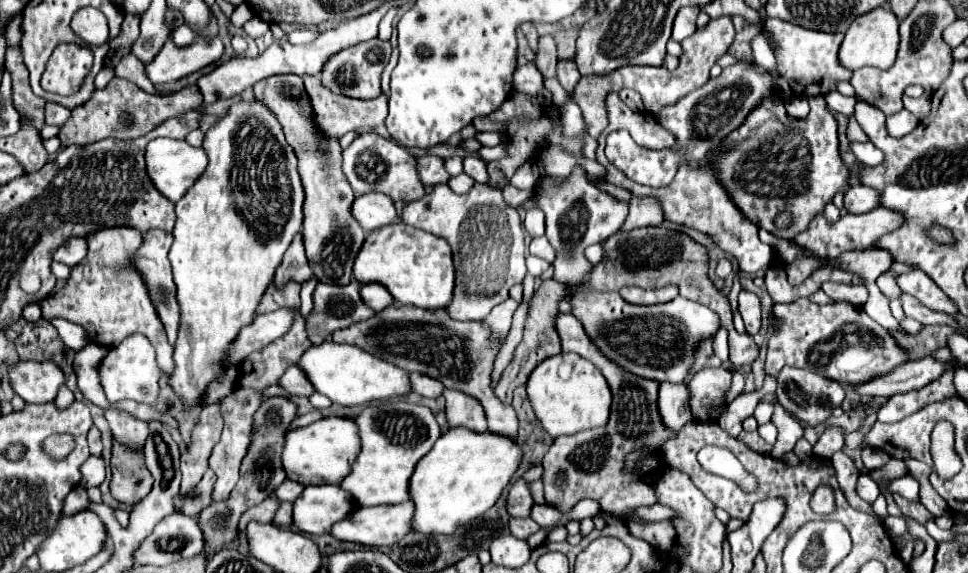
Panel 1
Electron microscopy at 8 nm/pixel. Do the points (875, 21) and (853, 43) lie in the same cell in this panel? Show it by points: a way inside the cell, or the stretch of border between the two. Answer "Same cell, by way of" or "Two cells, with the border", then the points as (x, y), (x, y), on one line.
Same cell, by way of (869, 38)

